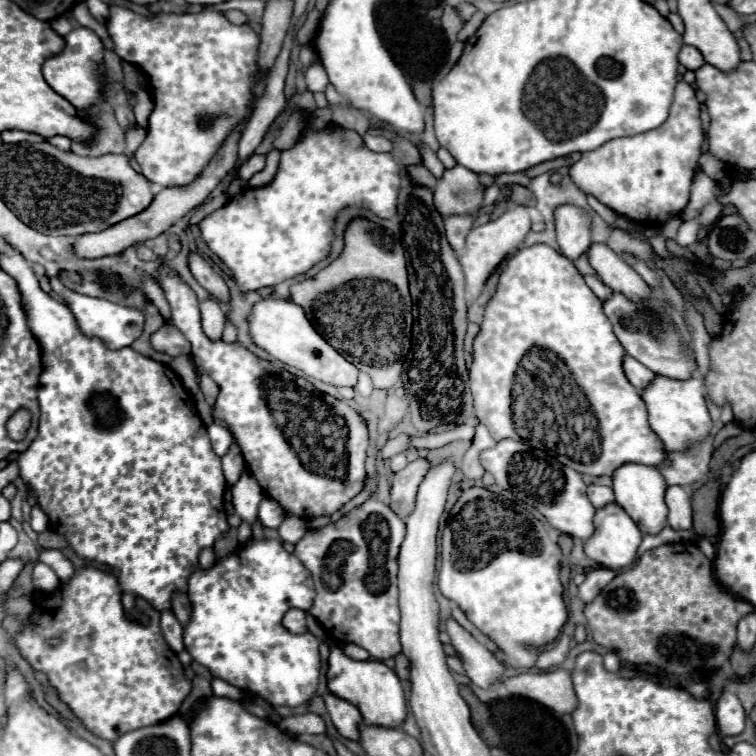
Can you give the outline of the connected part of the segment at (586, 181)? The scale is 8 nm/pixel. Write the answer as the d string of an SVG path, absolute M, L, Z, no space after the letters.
M678 81L666 123L640 135L612 139L594 151L582 153L580 161L570 167L570 177L584 193L594 195L618 215L638 223L664 223L688 205L702 141L700 103L692 85Z

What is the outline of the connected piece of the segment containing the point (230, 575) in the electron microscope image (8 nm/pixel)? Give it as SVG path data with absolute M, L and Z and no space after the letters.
M252 539L242 545L240 553L216 561L212 569L194 571L188 581L188 597L192 603L192 617L184 629L184 645L192 659L210 669L214 677L224 679L242 691L260 695L276 707L298 707L316 693L320 675L318 639L310 631L294 635L282 625L282 617L290 607L302 611L310 609L314 599L312 577L296 555L284 551L282 543Z

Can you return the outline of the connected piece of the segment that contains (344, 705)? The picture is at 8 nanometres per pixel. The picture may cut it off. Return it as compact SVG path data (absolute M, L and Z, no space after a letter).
M332 693L324 695L324 703L326 703L326 711L328 711L334 727L338 729L338 733L346 739L356 741L358 739L358 725L362 723L360 711L346 699L340 699Z

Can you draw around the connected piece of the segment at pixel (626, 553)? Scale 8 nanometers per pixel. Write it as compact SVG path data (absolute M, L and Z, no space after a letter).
M606 505L598 509L594 515L594 527L594 535L584 543L584 551L594 563L598 563L600 567L608 567L612 571L622 571L636 561L642 533L620 505Z

